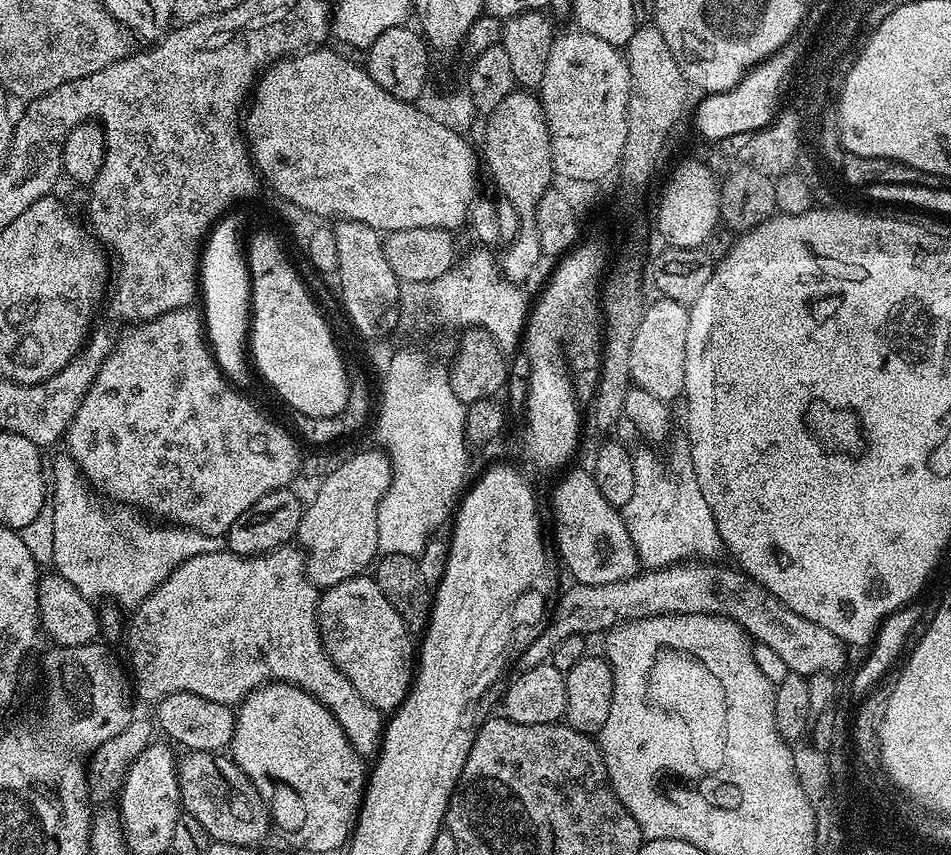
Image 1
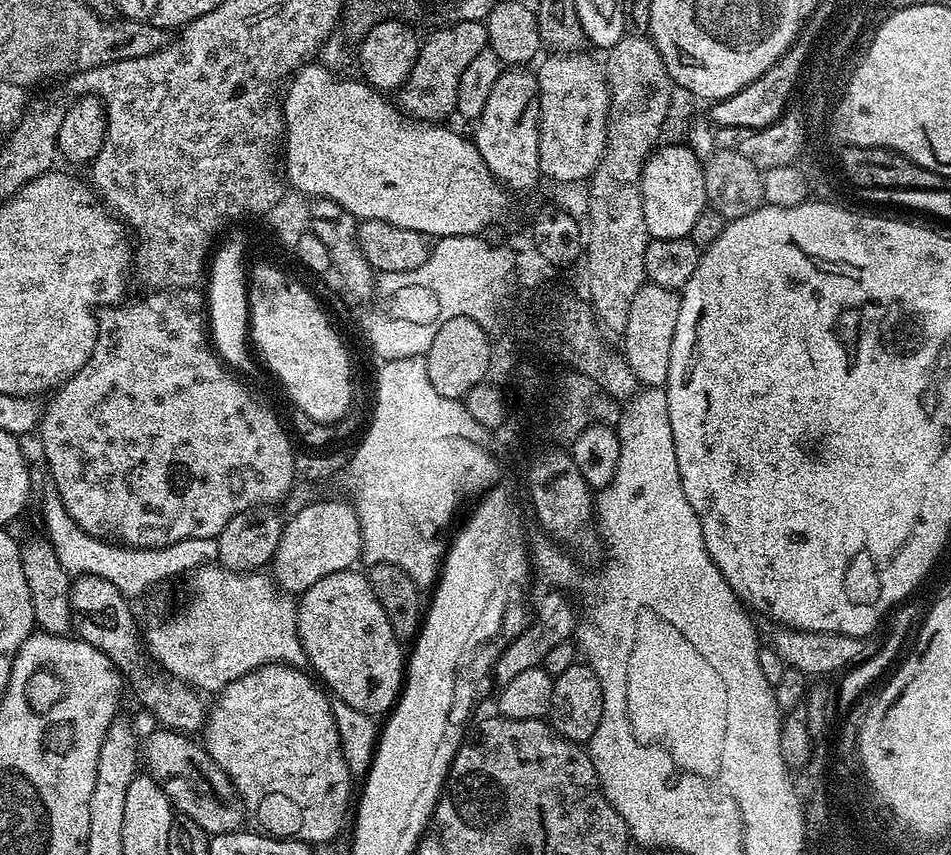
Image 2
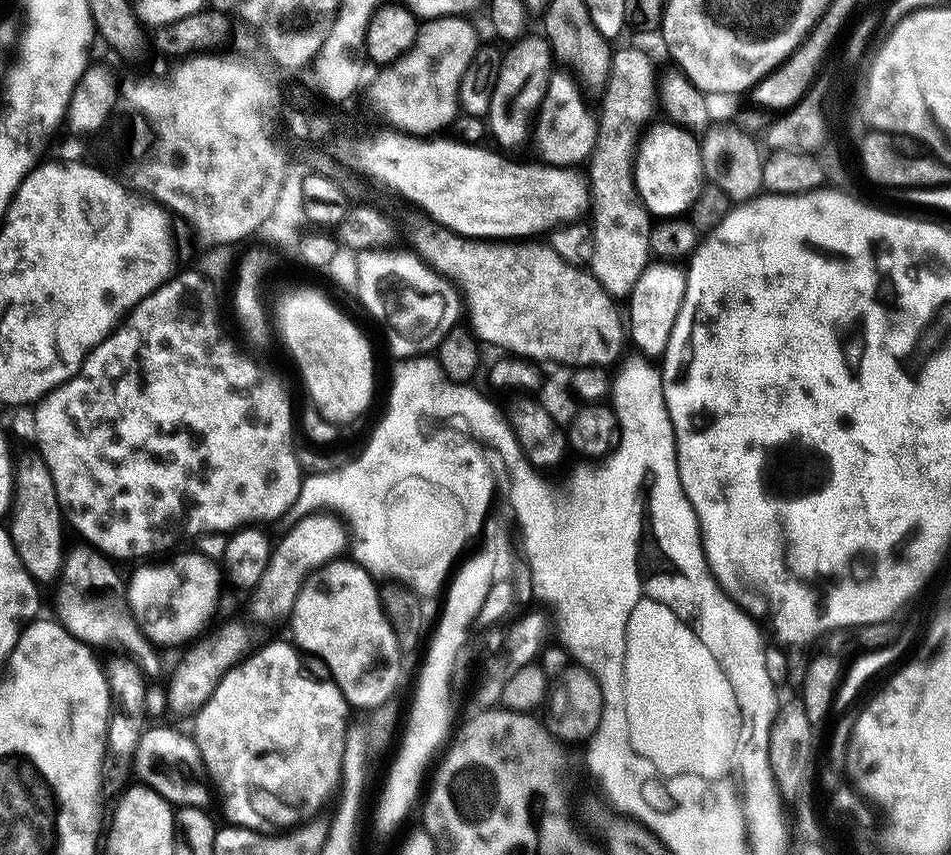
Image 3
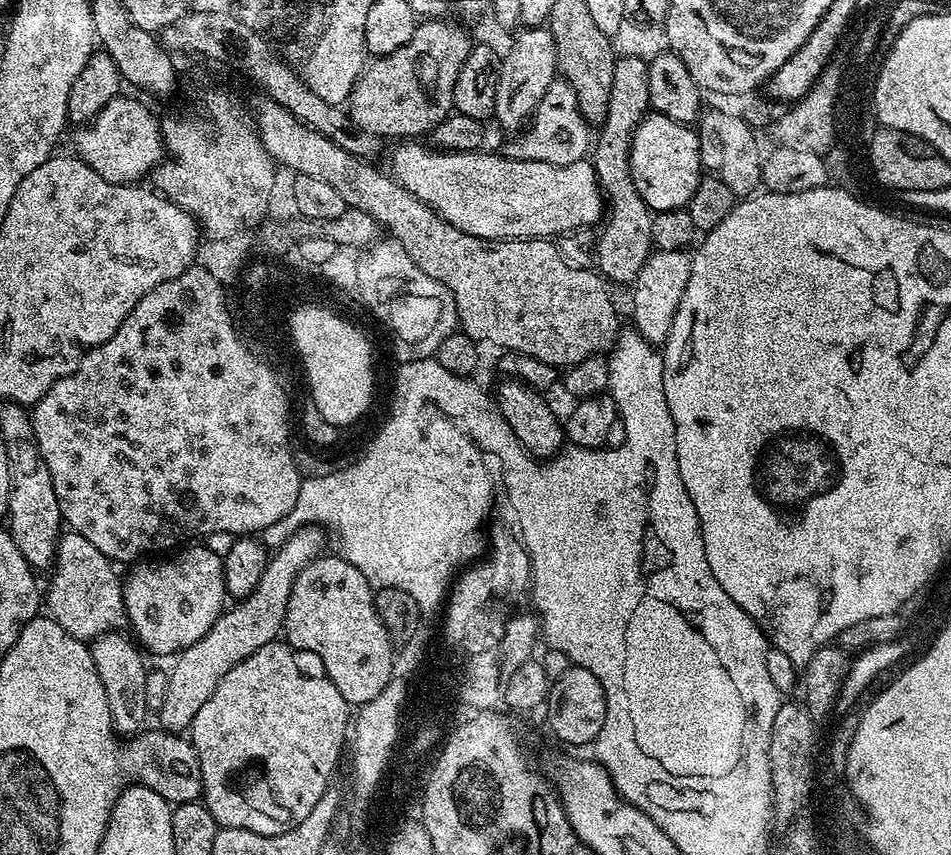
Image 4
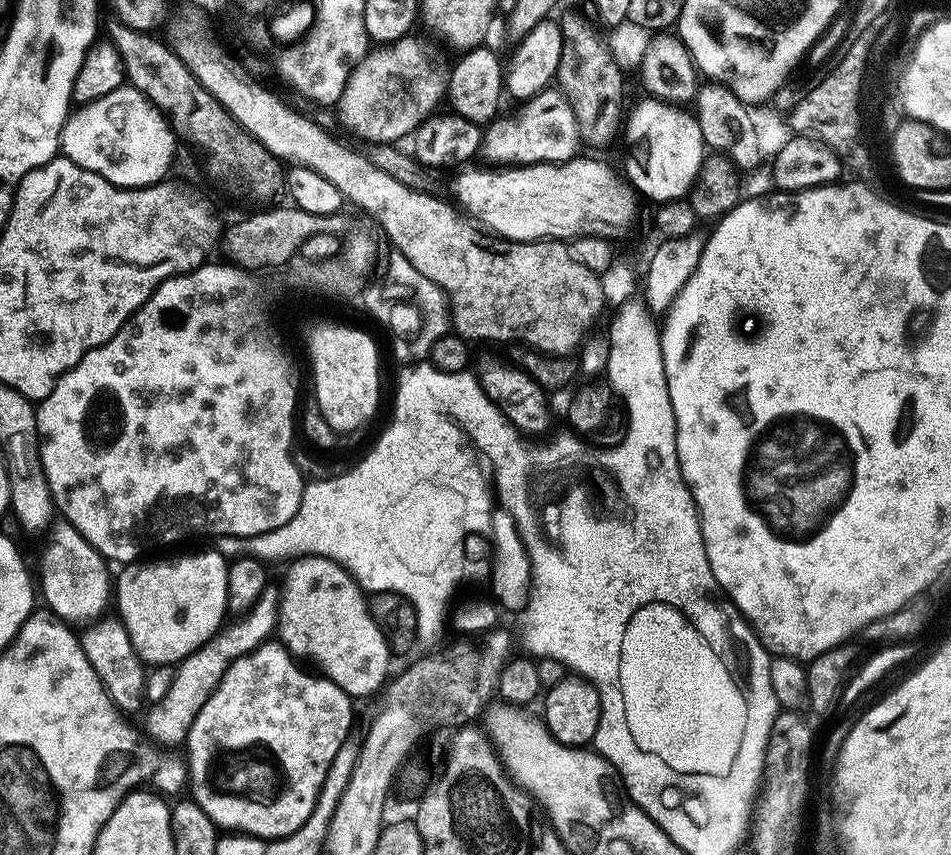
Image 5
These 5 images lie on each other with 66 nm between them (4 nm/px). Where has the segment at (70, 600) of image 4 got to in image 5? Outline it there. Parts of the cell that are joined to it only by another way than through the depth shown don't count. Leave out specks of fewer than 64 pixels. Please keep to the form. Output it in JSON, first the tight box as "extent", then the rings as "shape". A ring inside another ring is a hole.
{"extent":[38,518,112,624],"shape":[[[63,518],[57,519],[47,529],[46,535],[38,586],[42,588],[49,611],[72,624],[78,620],[86,622],[100,618],[107,611],[105,608],[107,604],[109,607],[112,598],[112,576],[108,574],[107,561]]]}

